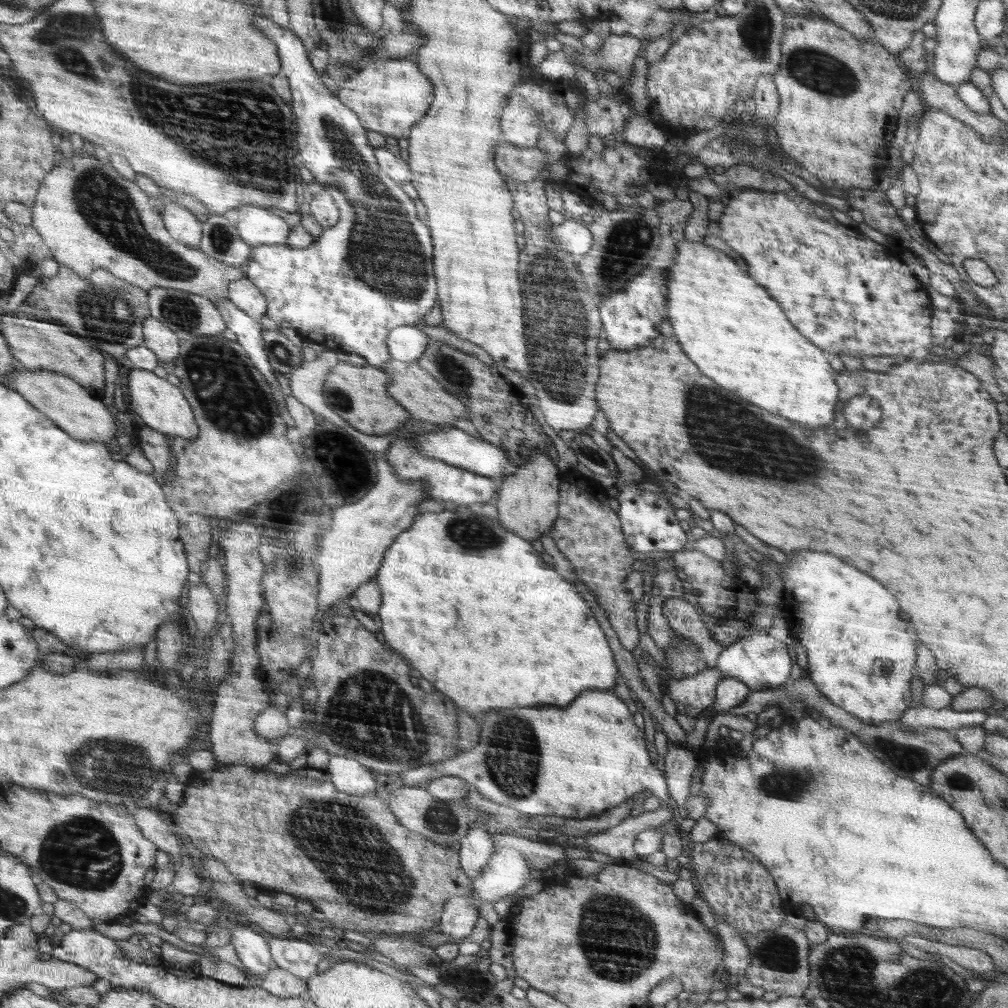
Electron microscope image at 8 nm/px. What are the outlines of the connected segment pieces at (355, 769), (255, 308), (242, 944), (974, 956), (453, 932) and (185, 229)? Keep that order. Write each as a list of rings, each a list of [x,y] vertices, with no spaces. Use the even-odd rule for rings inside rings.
[[[332,755],[326,772],[332,785],[340,792],[372,796],[377,795],[379,790],[373,772],[354,760]]]
[[[246,278],[231,283],[229,302],[256,321],[267,314],[266,298]]]
[[[246,923],[236,927],[230,935],[229,943],[234,946],[238,960],[250,973],[264,976],[276,966],[269,949],[268,941],[259,929]]]
[[[920,934],[908,936],[906,938],[910,944],[928,950],[932,954],[942,954],[950,957],[950,960],[956,962],[966,969],[972,969],[979,973],[988,973],[995,970],[995,963],[991,959],[991,955],[985,953],[984,950],[967,947],[964,945],[949,945],[948,943],[940,943],[935,940],[927,939]]]
[[[467,897],[452,898],[443,910],[442,920],[436,930],[456,940],[466,939],[479,919],[478,914],[478,908]]]
[[[167,204],[167,212],[164,213],[168,230],[180,242],[188,246],[199,247],[205,233],[205,222],[196,218],[196,214],[186,206],[180,204]]]

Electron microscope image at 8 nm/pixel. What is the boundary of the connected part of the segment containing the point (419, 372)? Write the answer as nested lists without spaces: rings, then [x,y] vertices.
[[[392,359],[380,365],[379,368],[387,371],[393,378],[393,384],[388,387],[388,393],[401,403],[413,418],[430,424],[446,425],[449,428],[459,419],[468,420],[469,415],[462,401],[446,392],[430,374],[417,365],[416,361],[402,362]]]

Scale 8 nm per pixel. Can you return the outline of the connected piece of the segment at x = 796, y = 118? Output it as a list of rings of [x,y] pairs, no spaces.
[[[817,12],[811,16],[803,15],[787,15],[786,26],[788,32],[784,32],[784,36],[788,36],[788,42],[782,42],[782,54],[784,54],[784,62],[780,62],[780,74],[774,74],[774,84],[778,86],[778,94],[780,94],[780,114],[774,118],[775,132],[778,132],[777,138],[780,138],[780,146],[782,150],[792,156],[794,160],[798,160],[808,172],[812,172],[824,186],[828,188],[840,189],[844,188],[862,188],[870,189],[881,180],[886,172],[889,164],[888,148],[891,147],[891,141],[895,131],[895,118],[902,108],[902,100],[904,96],[912,90],[908,76],[898,68],[896,60],[892,53],[876,41],[861,41],[857,39],[851,31],[844,27],[838,26],[828,18],[821,16]]]

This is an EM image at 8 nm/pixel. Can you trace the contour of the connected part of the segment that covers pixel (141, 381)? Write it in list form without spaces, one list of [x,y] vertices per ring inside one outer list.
[[[137,367],[129,375],[130,396],[132,408],[140,415],[147,430],[159,430],[171,439],[184,436],[188,440],[198,440],[200,436],[200,424],[196,420],[196,414],[186,400],[187,395],[182,387],[175,386],[166,378],[160,378],[151,370]]]

